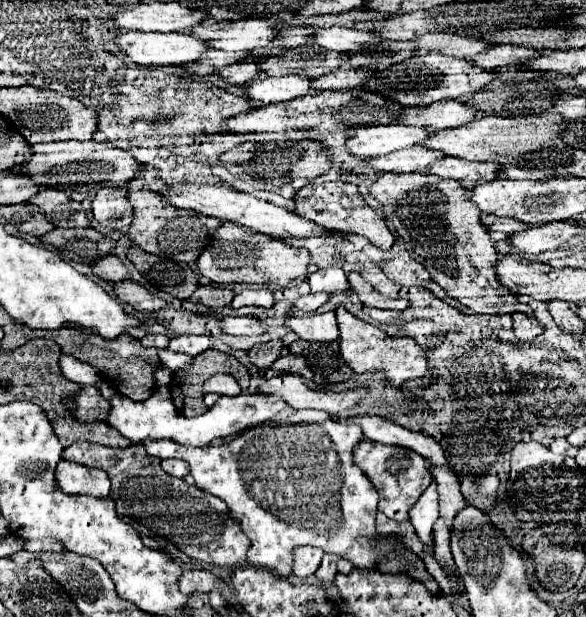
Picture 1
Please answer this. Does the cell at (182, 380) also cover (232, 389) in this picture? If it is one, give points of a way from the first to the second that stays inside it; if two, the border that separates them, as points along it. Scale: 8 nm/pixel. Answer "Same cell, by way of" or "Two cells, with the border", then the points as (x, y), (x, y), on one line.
Two cells, with the border (203, 391), (204, 382), (206, 382), (208, 378), (214, 377), (216, 374), (229, 374), (231, 377), (235, 378)

